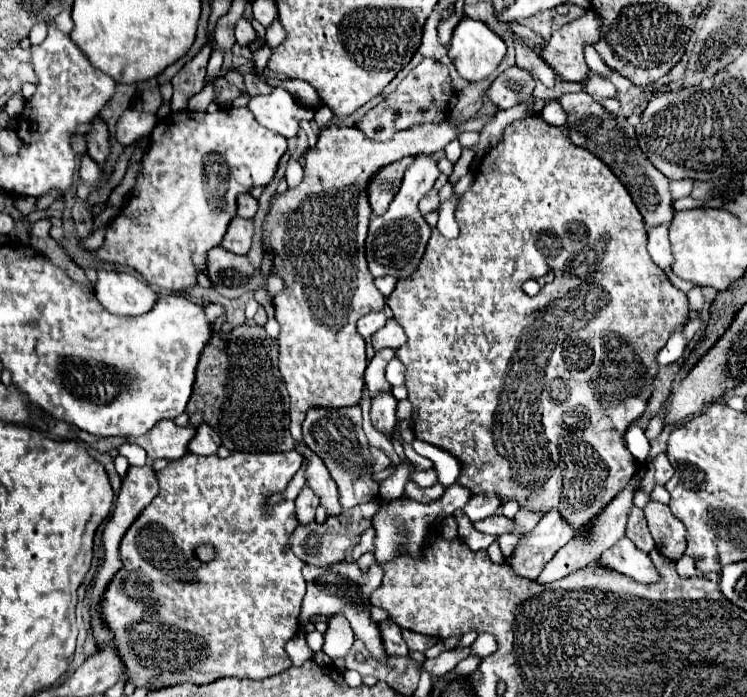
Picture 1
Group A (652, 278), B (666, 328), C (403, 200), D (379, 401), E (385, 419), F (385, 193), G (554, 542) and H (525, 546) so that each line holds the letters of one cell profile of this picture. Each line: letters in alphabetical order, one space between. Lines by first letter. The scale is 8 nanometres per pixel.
A B
C
D E
F
G H

